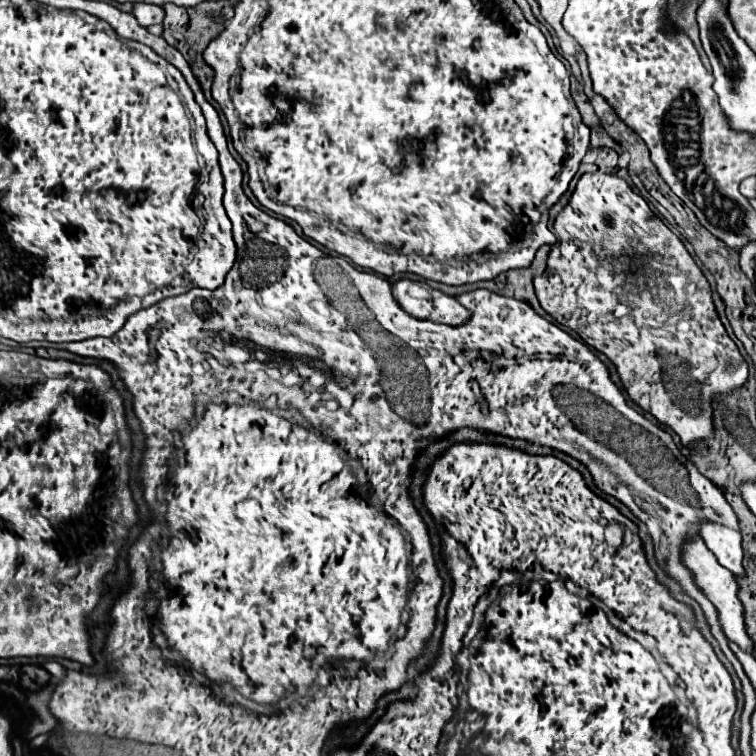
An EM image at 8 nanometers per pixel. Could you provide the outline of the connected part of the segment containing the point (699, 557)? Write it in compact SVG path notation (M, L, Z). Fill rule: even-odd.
M692 536L690 540L686 540L686 548L682 548L682 564L686 564L686 570L694 576L694 584L698 584L698 588L702 588L704 596L714 604L714 608L718 612L720 628L726 634L726 638L736 642L742 650L752 652L752 640L746 634L744 608L738 600L738 584L734 580L734 574L730 574L726 568L722 568L718 564L718 560L714 560L714 554L706 548L706 544L698 536Z

